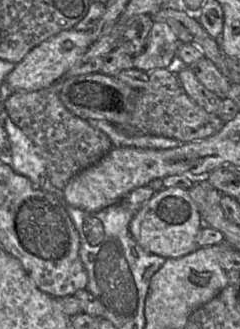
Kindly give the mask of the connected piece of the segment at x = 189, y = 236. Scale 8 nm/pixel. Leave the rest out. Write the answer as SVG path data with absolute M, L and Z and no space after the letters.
M167 188L155 193L146 204L135 213L129 223L133 239L149 253L164 258L180 258L198 248L196 237L203 221L188 190Z

